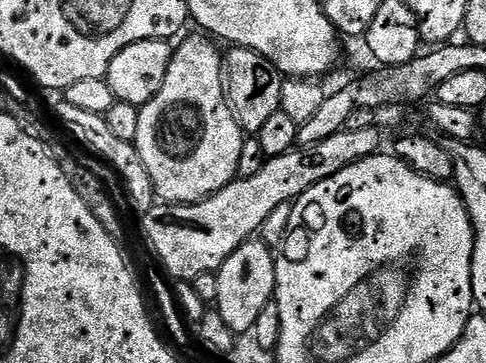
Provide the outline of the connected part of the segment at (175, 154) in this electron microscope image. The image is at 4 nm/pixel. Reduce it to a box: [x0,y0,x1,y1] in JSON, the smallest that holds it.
[135,36,247,205]

